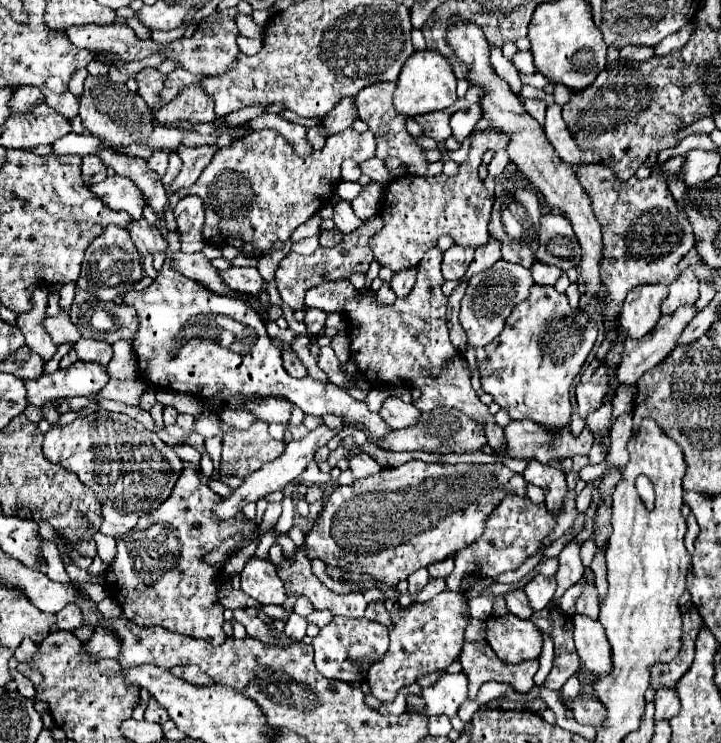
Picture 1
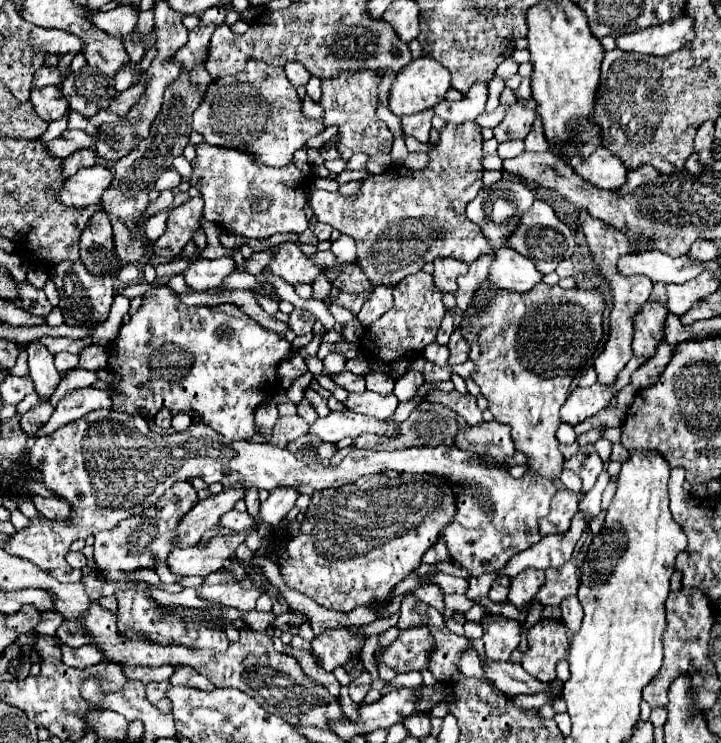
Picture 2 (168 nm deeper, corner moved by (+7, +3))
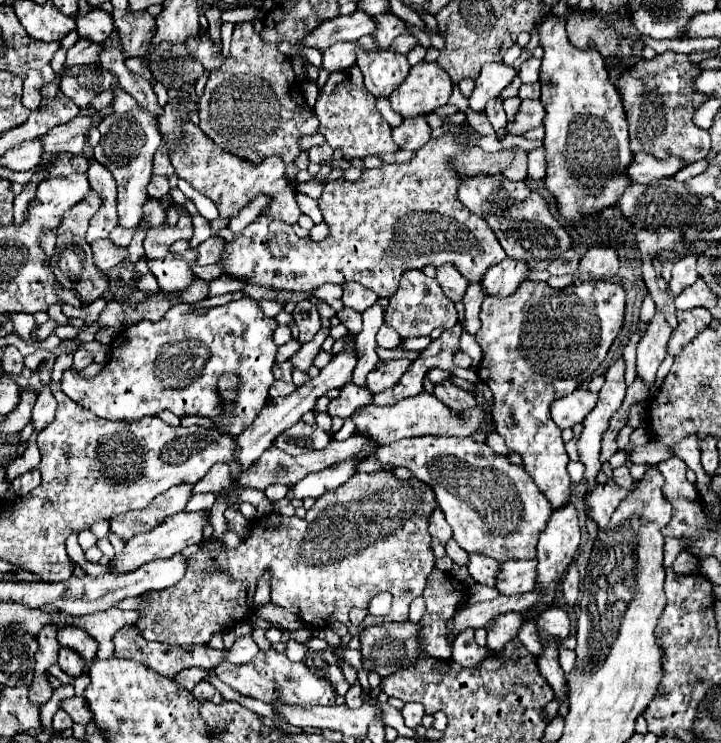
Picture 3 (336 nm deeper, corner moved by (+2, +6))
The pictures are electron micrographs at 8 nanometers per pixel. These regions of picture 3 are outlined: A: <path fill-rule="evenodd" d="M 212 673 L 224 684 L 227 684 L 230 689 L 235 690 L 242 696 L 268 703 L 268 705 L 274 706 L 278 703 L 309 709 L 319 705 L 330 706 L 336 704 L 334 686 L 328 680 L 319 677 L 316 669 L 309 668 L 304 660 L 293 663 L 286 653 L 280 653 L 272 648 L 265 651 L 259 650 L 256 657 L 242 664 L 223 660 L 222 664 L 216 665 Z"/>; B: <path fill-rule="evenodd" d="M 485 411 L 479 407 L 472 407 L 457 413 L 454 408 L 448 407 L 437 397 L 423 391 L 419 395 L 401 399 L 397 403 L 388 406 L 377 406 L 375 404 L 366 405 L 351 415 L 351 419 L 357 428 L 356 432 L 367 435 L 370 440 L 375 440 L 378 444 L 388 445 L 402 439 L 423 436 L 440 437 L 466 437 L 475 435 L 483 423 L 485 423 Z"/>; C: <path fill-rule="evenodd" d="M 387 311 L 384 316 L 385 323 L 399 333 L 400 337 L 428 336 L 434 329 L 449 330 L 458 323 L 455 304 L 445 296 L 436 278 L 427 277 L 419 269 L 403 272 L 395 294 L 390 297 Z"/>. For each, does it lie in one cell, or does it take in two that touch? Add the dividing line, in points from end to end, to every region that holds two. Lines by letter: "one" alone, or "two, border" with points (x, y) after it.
A: one
B: one
C: one

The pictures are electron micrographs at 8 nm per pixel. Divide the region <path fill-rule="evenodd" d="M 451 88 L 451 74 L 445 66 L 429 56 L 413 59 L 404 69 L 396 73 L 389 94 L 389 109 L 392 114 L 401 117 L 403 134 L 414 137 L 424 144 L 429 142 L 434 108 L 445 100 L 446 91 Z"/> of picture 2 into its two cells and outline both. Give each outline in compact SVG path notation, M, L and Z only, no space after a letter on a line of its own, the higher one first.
M421 56L413 59L404 69L396 73L389 94L389 109L392 114L401 117L406 115L418 115L418 112L427 108L435 108L438 103L445 100L446 91L451 88L451 74L445 66L429 56Z
M427 108L426 111L418 112L418 115L401 116L403 134L414 137L418 142L428 143L434 115L433 108Z

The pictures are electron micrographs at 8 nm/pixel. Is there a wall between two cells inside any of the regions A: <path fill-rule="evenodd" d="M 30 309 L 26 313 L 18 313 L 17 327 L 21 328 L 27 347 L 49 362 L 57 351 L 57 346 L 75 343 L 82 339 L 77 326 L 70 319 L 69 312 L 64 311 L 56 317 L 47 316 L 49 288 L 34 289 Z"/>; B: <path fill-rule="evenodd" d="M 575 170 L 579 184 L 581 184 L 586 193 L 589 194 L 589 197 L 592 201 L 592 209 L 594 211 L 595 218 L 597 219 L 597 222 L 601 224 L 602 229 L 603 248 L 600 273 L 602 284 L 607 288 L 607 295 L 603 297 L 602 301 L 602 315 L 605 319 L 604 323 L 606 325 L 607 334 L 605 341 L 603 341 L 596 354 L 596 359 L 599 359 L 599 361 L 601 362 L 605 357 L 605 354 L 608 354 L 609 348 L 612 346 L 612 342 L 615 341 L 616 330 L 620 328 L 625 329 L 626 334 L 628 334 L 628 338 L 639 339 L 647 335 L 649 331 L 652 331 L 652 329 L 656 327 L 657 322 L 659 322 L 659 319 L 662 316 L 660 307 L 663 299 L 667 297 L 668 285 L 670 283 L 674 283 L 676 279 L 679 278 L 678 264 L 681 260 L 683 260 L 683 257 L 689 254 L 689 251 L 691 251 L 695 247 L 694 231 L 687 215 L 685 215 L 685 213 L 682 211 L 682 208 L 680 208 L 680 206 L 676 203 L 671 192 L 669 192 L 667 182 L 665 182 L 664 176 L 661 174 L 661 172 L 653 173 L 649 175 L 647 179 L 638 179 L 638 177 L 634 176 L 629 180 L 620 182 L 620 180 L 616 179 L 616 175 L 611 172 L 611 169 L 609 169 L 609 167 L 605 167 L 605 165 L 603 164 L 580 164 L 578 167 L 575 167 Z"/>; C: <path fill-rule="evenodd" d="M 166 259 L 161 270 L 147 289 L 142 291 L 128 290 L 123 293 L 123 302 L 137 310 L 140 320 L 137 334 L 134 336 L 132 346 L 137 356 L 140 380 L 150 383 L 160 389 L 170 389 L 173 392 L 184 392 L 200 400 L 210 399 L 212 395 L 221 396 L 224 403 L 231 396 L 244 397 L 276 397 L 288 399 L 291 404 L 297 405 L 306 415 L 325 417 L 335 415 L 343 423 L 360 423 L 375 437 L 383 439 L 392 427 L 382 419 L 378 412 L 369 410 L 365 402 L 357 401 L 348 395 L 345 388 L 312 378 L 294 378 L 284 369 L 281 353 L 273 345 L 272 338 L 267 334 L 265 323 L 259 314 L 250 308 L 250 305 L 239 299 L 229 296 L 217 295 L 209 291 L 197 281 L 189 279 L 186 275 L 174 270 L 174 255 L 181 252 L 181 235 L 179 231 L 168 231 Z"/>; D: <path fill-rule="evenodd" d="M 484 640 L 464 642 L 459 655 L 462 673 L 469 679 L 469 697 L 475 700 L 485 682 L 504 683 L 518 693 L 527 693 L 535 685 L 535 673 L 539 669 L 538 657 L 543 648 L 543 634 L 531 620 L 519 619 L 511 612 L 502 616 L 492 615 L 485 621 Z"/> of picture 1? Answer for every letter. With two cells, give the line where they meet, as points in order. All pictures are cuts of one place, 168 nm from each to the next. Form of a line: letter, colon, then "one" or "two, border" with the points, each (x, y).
A: two, border (47, 316), (44, 319), (43, 325), (56, 346)
B: two, border (667, 286), (659, 282), (633, 286), (621, 303), (620, 327)
C: one
D: two, border (485, 639), (494, 654), (503, 662), (515, 663), (523, 659), (537, 659)

